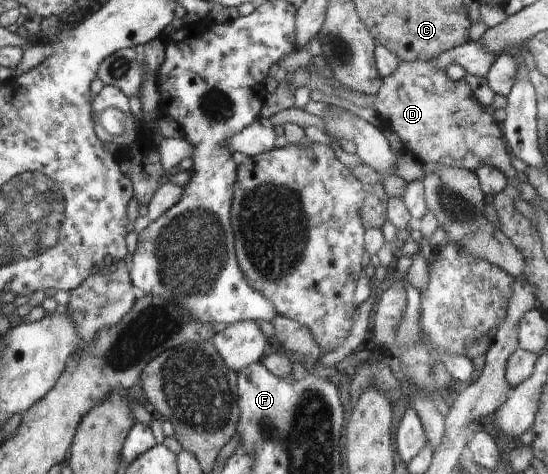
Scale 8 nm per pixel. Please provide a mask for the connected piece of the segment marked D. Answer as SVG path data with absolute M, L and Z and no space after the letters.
M414 60L413 62L405 62L399 61L397 68L393 74L386 76L383 78L382 85L378 90L378 93L372 96L371 108L377 112L379 116L389 124L391 130L393 132L397 132L399 138L401 138L402 146L406 152L412 152L414 156L421 163L439 163L440 165L447 165L448 167L461 167L462 169L467 169L470 171L474 171L478 169L481 165L491 165L496 169L499 169L507 178L508 181L512 182L514 187L510 187L510 190L517 190L517 186L519 181L515 177L517 171L511 165L511 160L509 159L509 155L507 154L507 148L505 147L506 142L504 141L504 136L502 135L501 125L493 120L493 117L487 113L487 111L472 97L472 88L469 86L469 83L465 79L461 79L460 81L451 80L445 71L436 69L434 67L434 60L431 61L422 61L422 60Z

